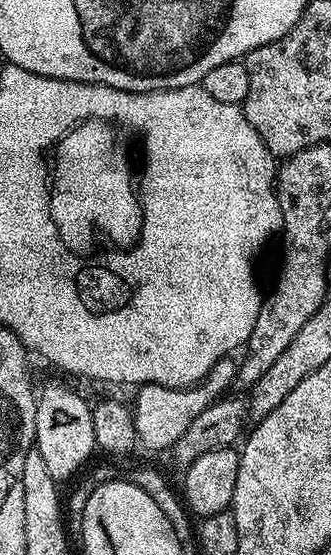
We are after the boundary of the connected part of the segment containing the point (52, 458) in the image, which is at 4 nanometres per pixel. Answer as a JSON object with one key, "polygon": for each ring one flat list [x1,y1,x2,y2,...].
{"polygon":[[50,385,46,390,37,394,36,419,34,420,34,445,36,452,43,457,48,466,48,475,59,483,65,483,82,464,90,457,90,452,95,452,94,432,92,431,92,415,90,414,91,402,86,402,74,389,66,385]]}

